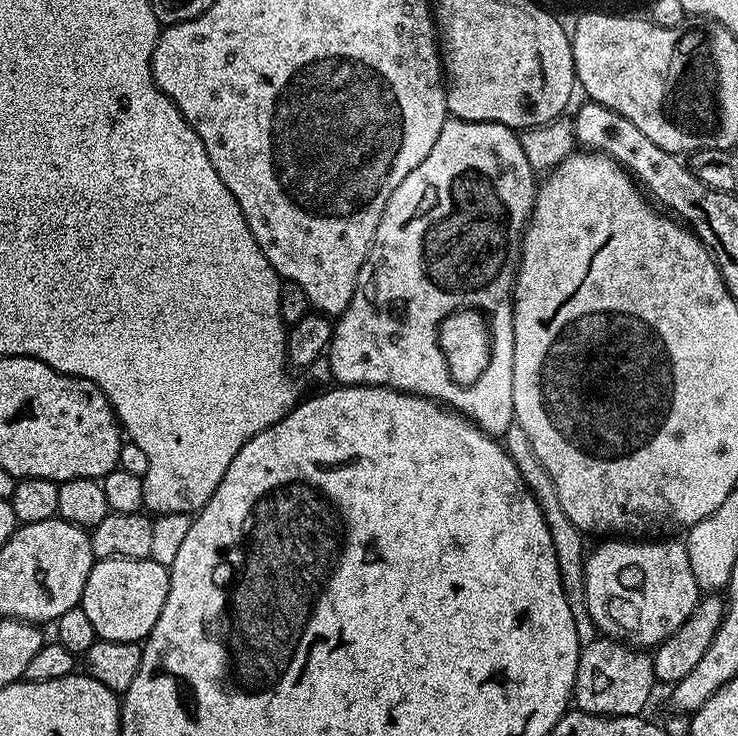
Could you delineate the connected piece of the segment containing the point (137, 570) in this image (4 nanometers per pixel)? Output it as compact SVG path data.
M151 558L96 560L90 570L90 578L86 578L78 607L86 610L86 618L90 618L99 639L143 642L148 639L150 630L154 630L154 622L158 622L158 614L162 614L162 606L166 606L168 573L165 565Z

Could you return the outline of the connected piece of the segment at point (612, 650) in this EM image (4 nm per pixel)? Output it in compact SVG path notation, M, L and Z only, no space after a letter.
M596 638L583 645L578 658L578 674L576 675L576 691L574 704L577 709L589 712L595 716L638 716L645 710L648 699L652 696L652 687L657 687L658 681L654 674L652 656L647 651L637 650L616 638Z

